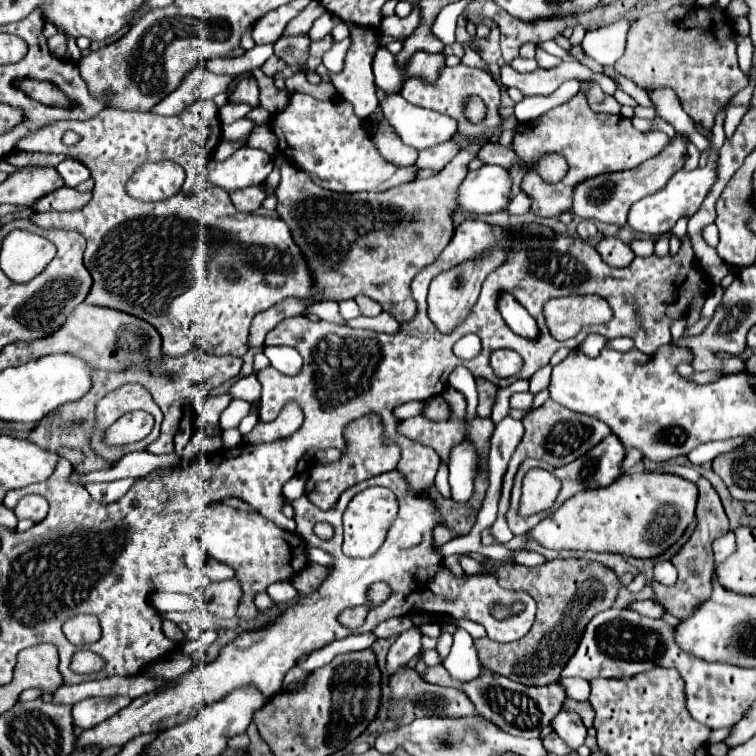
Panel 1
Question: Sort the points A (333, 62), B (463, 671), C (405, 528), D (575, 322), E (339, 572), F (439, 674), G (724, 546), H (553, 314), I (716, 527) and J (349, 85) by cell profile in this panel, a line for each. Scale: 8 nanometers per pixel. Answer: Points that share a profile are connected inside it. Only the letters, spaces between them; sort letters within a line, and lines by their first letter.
A
B
C E
D H
F
G
I
J

